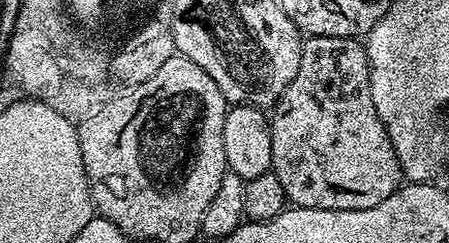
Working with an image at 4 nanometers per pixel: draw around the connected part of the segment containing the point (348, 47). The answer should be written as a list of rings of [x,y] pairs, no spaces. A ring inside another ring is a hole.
[[[314,35],[303,40],[300,49],[298,73],[294,73],[294,81],[286,85],[282,97],[270,111],[272,128],[272,169],[271,171],[282,181],[282,189],[286,193],[288,203],[306,209],[334,209],[335,211],[353,211],[354,209],[374,209],[374,205],[382,205],[386,197],[390,197],[402,185],[400,159],[396,155],[394,145],[388,136],[386,125],[378,117],[378,109],[374,109],[374,97],[370,93],[370,77],[368,76],[368,54],[364,51],[364,43],[359,38],[322,37]]]

